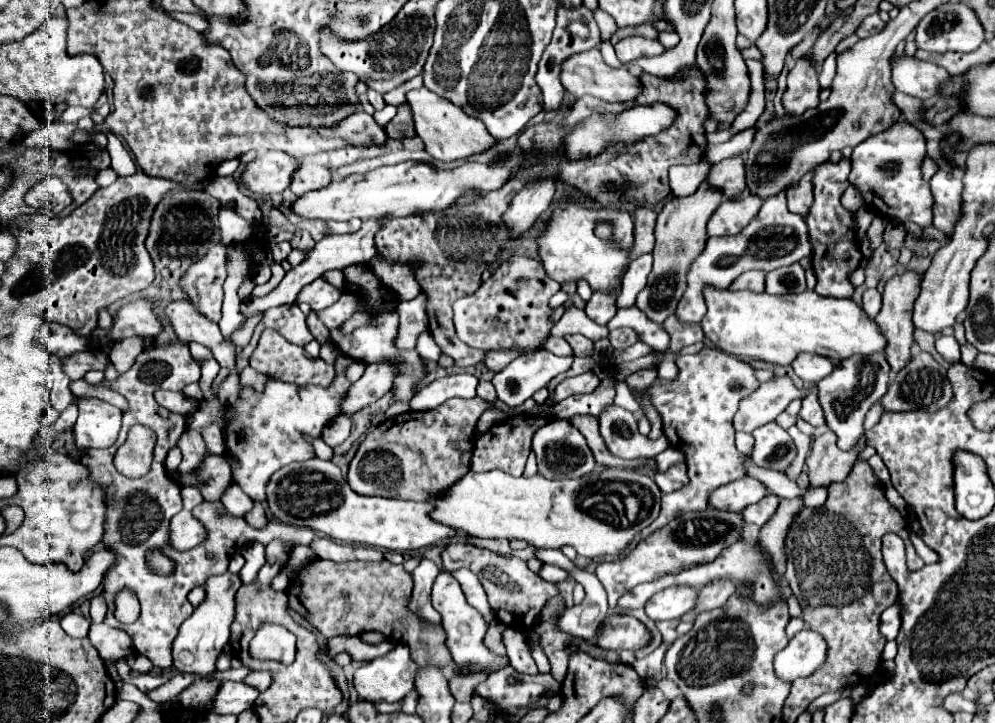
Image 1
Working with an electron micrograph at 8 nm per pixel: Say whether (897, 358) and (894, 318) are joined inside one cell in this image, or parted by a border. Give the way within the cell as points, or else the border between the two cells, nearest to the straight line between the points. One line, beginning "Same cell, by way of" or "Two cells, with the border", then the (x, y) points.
Same cell, by way of (893, 339)

